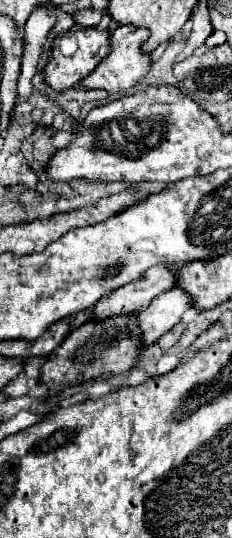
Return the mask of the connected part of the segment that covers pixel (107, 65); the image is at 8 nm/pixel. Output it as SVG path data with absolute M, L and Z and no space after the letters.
M131 24L119 26L109 36L111 38L109 56L105 56L105 60L101 60L101 64L85 80L81 80L79 86L85 90L105 90L109 94L117 94L117 92L127 90L133 84L137 84L149 72L149 66L151 66L151 58L139 50L141 42L145 42L147 36L149 36L147 28L135 28Z

